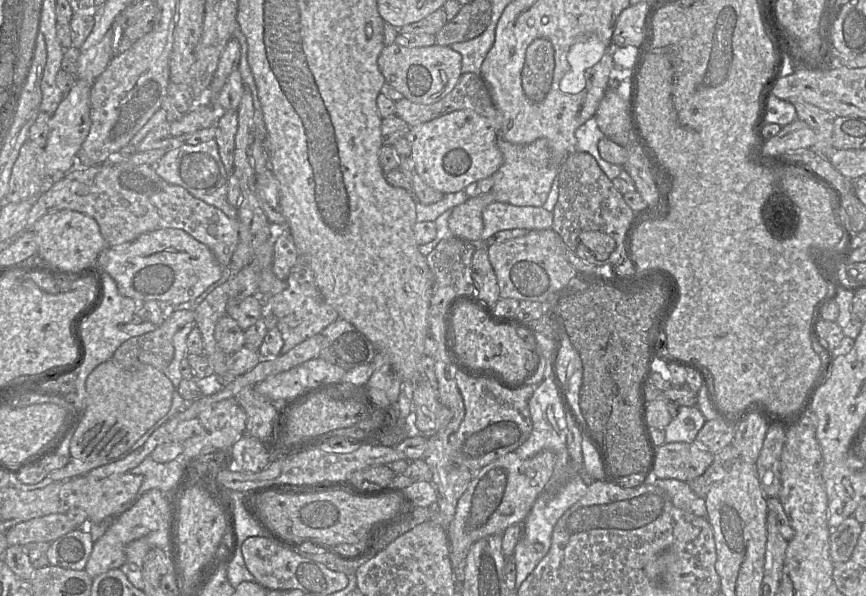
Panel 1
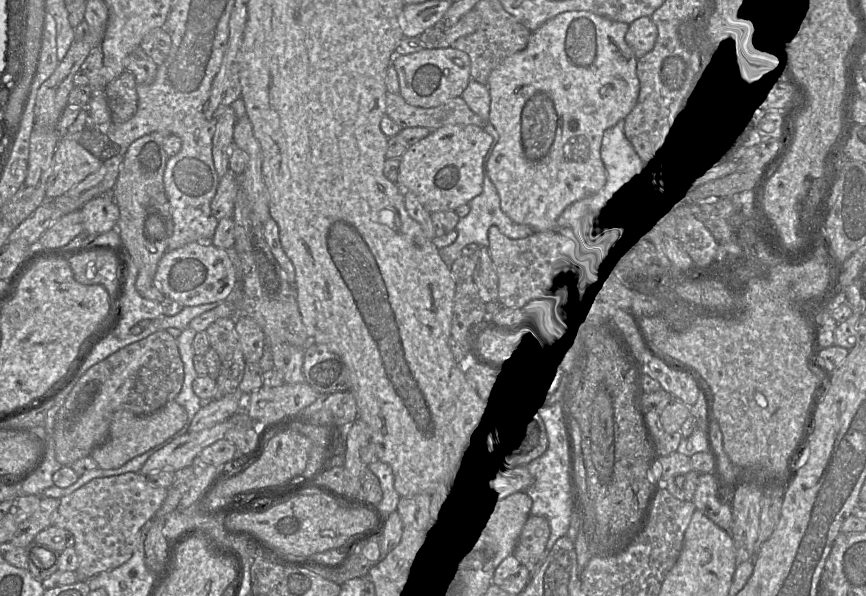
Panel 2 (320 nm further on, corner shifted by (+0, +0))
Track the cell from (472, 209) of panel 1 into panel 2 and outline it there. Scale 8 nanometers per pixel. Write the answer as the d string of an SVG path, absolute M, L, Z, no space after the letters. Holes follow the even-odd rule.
M587 11L561 13L532 31L526 46L507 57L490 74L486 87L490 96L488 123L498 133L498 140L486 163L488 176L500 199L501 210L515 223L528 225L534 232L551 231L563 210L572 202L597 192L606 180L606 170L600 157L601 140L604 132L621 123L635 104L639 80L636 74L637 58L625 41L629 24L612 21Z

